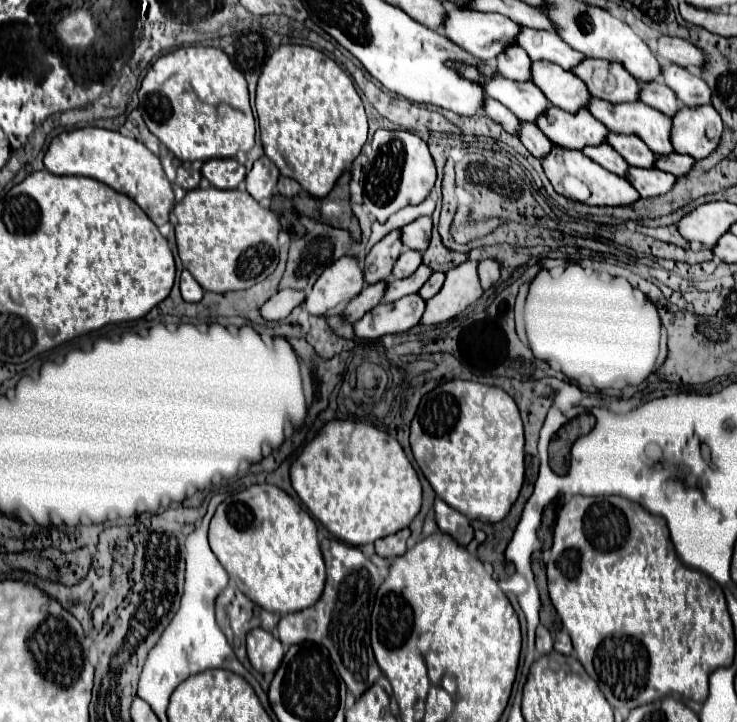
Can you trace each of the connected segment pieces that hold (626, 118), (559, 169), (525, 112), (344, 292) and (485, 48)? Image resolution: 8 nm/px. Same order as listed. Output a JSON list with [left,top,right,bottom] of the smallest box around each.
[[587,97,671,155],[541,145,639,205],[445,61,549,121],[303,257,363,315],[443,9,519,61]]

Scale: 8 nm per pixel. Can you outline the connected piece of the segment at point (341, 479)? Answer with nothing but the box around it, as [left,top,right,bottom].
[289,419,421,545]

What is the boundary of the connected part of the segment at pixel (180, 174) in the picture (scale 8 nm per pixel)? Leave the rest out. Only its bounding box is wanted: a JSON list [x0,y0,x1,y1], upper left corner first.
[175,167,201,189]

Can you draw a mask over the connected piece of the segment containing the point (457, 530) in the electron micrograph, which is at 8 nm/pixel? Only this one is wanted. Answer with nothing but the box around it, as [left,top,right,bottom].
[433,499,473,547]

